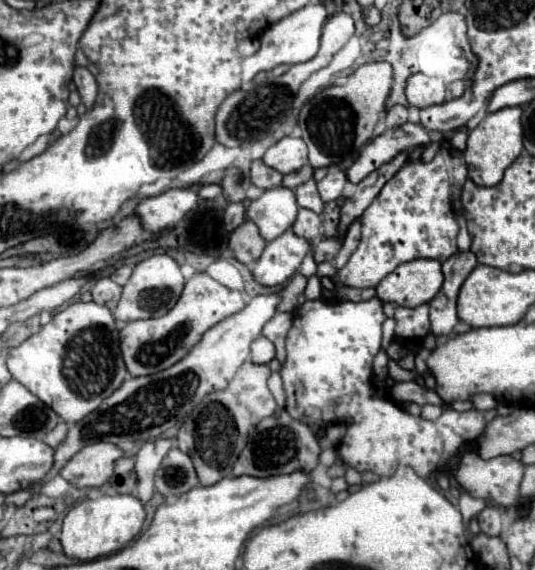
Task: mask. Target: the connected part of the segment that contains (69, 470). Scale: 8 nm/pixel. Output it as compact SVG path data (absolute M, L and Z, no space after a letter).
M97 442L75 454L75 458L63 466L61 476L77 488L99 488L109 480L113 474L113 462L121 456L123 452L117 446Z

